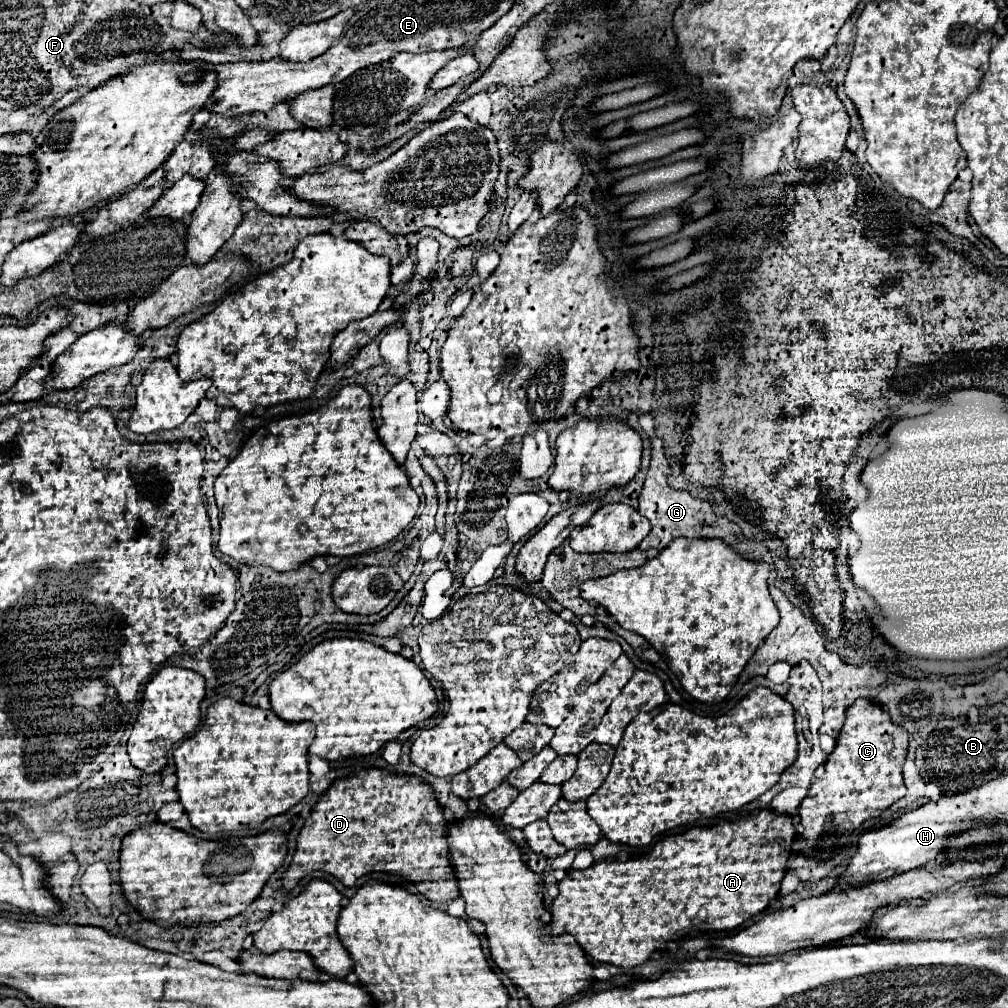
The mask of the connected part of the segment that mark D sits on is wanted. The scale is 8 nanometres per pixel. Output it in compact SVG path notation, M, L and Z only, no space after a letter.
M362 769L354 777L336 779L330 789L318 799L312 815L306 819L300 835L298 847L288 865L282 883L284 889L290 891L302 877L310 871L326 871L340 879L346 887L352 887L358 877L370 871L388 871L398 873L408 881L418 885L418 891L436 903L448 903L460 897L458 881L452 875L452 867L446 861L446 839L444 839L444 811L434 797L434 789L414 775L394 775L386 769Z

